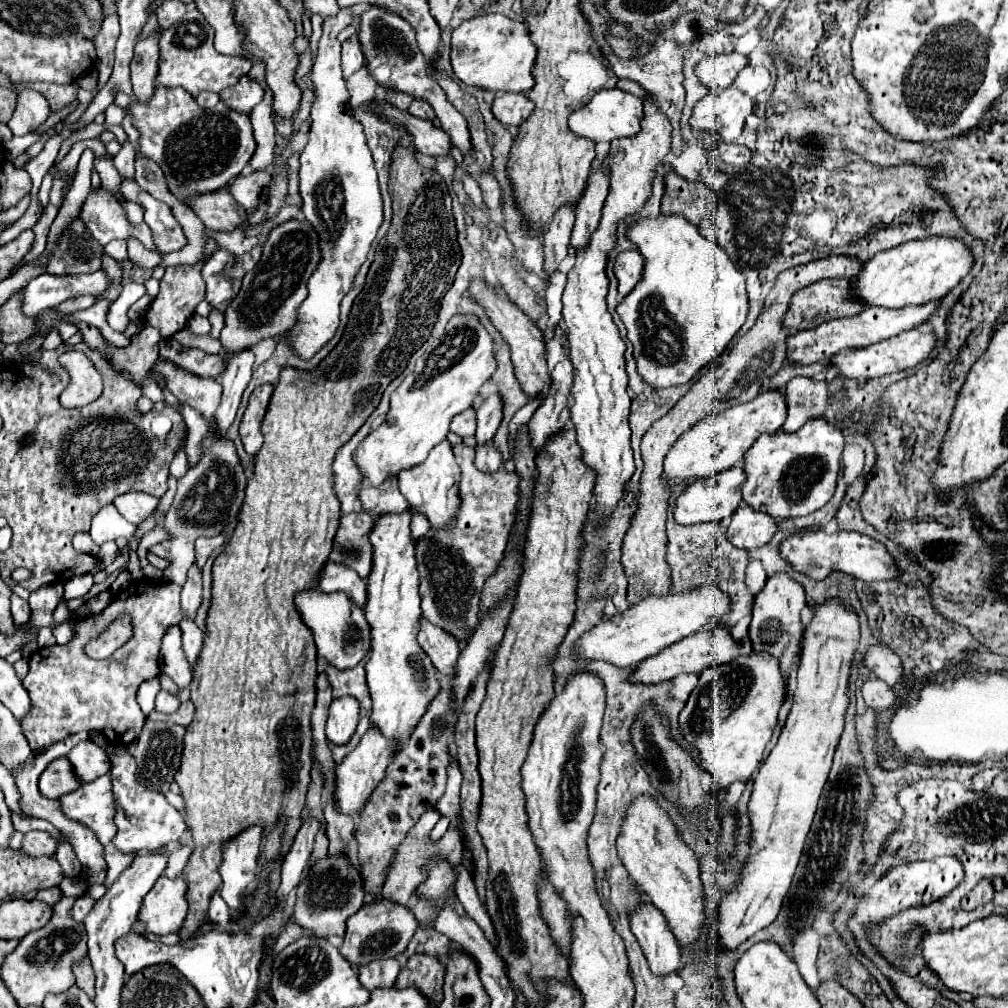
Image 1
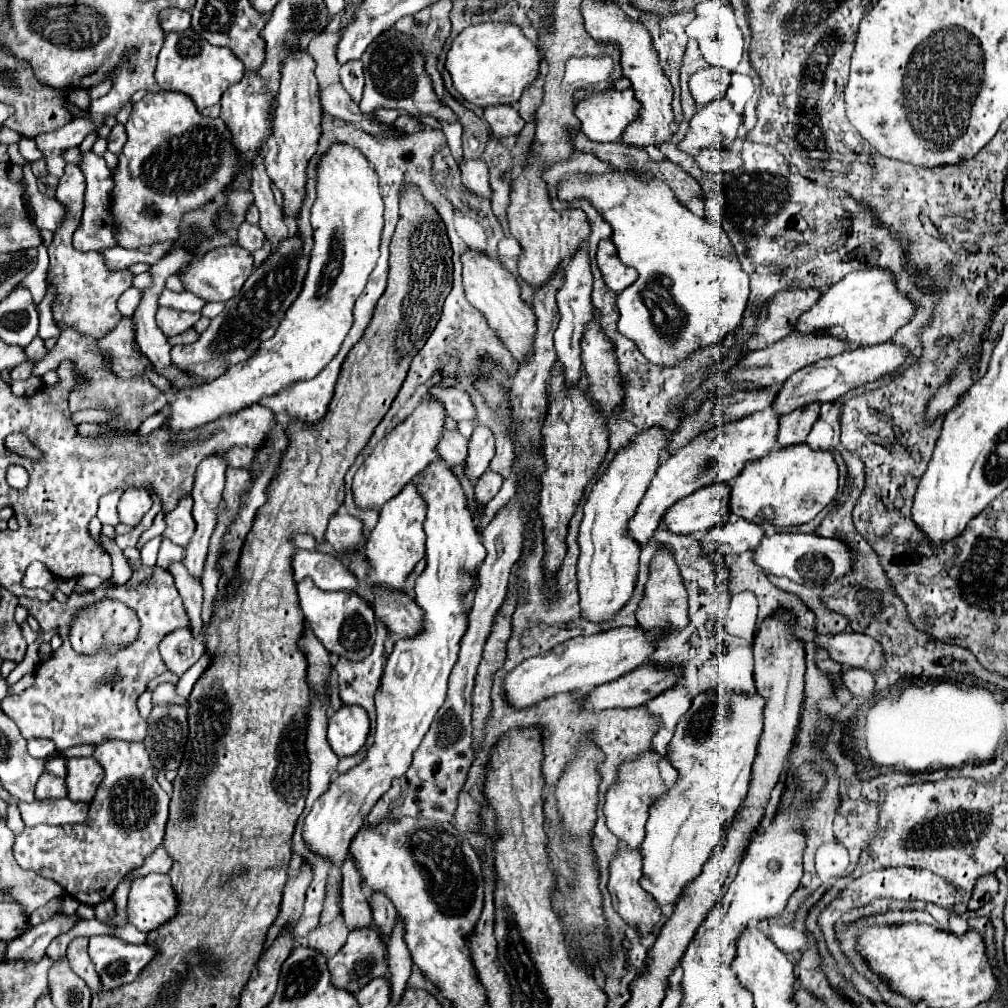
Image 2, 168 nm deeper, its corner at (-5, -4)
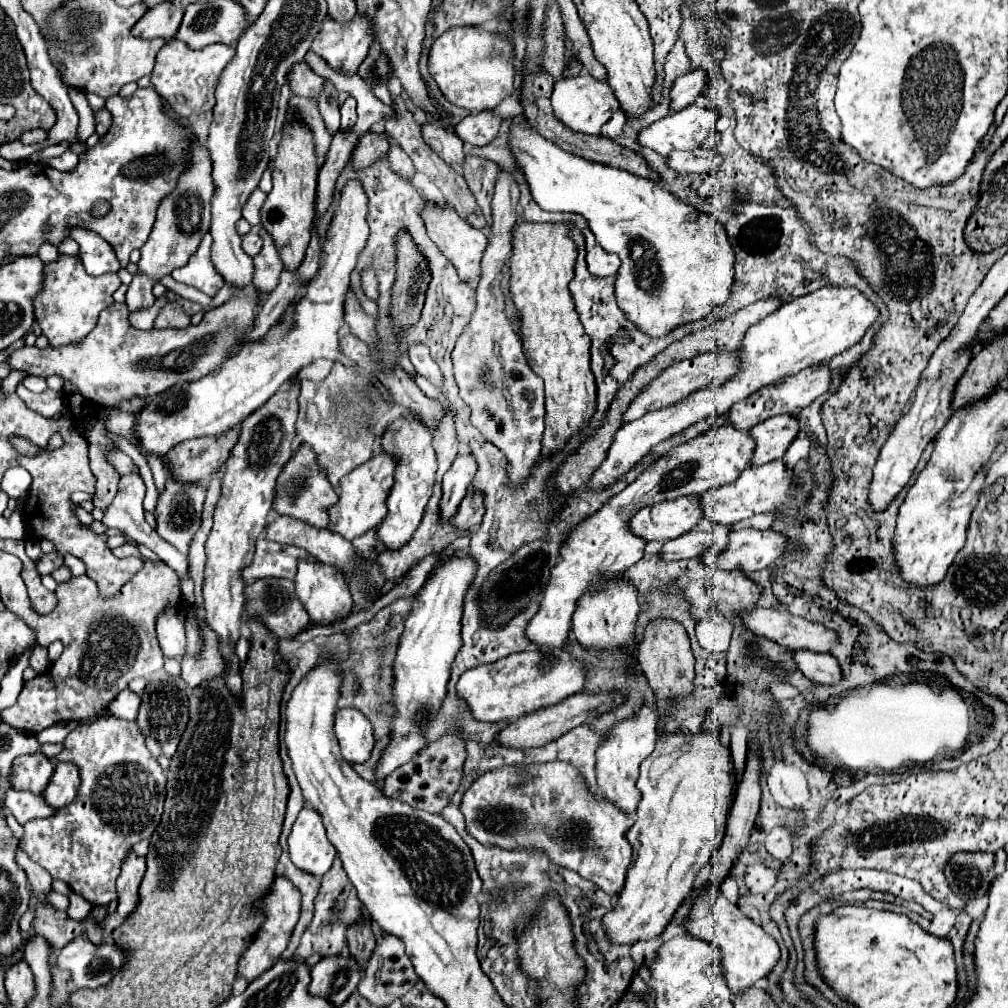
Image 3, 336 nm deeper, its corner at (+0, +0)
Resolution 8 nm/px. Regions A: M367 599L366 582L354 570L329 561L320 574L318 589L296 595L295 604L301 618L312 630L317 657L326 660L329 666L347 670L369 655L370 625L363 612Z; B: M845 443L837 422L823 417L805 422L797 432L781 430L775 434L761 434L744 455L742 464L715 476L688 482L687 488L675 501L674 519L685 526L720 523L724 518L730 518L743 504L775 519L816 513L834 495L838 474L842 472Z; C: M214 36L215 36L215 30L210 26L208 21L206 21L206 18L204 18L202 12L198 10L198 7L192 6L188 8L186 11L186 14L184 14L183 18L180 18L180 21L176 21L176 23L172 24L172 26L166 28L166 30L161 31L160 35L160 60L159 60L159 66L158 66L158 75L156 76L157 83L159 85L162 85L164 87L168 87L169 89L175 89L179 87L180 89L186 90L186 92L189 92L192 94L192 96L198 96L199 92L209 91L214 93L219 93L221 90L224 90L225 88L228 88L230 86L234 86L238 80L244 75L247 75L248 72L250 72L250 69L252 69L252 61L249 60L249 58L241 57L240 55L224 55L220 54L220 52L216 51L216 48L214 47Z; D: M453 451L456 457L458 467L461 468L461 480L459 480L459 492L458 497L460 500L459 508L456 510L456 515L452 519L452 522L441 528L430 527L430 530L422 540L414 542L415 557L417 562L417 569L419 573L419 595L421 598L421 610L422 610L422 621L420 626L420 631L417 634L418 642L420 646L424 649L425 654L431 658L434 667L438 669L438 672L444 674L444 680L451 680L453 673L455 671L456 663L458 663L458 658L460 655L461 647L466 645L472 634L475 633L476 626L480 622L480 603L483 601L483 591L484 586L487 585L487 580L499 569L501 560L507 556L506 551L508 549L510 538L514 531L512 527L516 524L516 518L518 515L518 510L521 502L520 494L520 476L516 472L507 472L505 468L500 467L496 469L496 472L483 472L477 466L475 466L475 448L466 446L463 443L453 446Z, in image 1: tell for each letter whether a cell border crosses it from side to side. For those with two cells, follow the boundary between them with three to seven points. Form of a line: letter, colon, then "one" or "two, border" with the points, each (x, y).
A: two, border (318, 589), (324, 592), (341, 591), (362, 609)
B: two, border (742, 464), (745, 475), (741, 487), (741, 498), (744, 503)
C: one
D: two, border (423, 616), (434, 625), (438, 625), (449, 633), (461, 646)

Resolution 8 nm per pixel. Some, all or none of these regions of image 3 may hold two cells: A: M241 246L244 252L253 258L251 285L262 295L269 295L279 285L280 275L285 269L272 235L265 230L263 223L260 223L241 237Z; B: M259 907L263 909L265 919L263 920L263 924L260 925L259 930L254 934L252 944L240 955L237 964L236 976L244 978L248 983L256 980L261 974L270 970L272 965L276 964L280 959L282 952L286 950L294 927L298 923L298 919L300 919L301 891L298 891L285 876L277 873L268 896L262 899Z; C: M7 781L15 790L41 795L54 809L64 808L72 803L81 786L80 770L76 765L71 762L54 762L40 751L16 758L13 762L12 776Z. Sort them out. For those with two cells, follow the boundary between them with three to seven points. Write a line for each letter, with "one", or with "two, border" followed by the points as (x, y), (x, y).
A: two, border (256, 228), (262, 240), (262, 245), (253, 259)
B: one
C: two, border (55, 762), (53, 773), (41, 795)

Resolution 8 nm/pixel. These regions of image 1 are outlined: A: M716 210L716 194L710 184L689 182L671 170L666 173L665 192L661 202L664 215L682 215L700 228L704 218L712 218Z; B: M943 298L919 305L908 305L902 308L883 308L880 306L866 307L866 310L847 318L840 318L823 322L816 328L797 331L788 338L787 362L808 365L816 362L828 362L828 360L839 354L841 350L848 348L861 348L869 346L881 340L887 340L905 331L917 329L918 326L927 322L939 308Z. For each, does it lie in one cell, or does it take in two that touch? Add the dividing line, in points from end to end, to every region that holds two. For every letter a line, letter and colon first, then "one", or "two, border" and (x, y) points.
A: one
B: one

